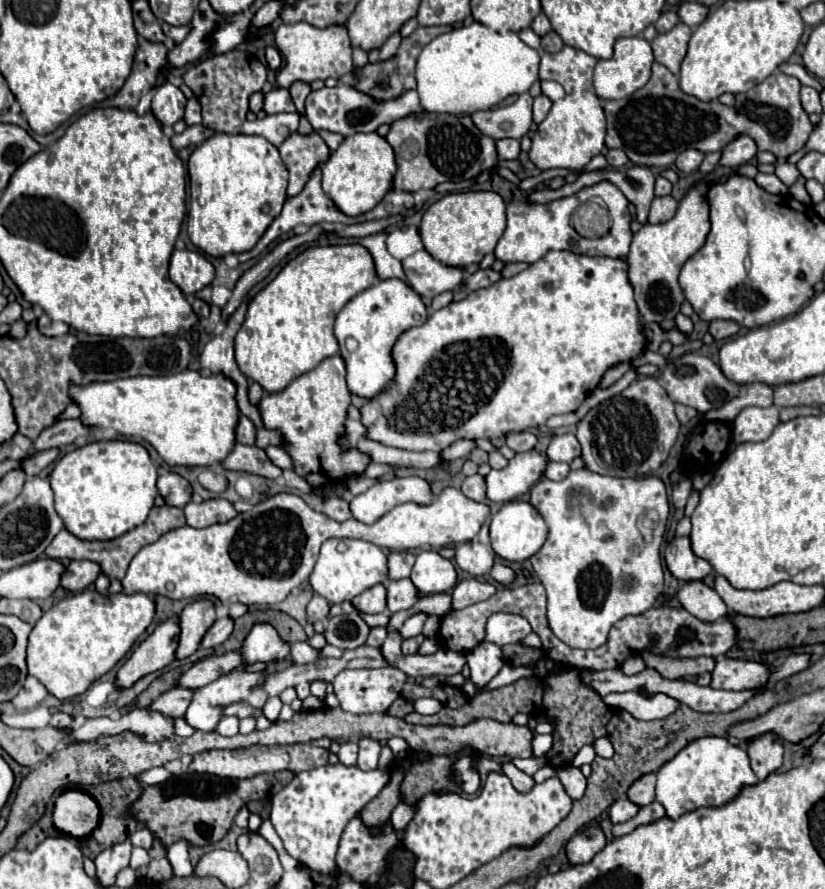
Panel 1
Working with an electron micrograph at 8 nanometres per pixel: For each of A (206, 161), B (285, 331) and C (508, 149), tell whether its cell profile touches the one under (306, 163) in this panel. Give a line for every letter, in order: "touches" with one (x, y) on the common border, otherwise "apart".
A: touches (283, 162)
B: apart
C: apart

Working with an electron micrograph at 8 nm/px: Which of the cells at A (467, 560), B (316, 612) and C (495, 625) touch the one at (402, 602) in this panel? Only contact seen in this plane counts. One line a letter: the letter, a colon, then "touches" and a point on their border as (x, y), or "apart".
A: apart
B: apart
C: apart

